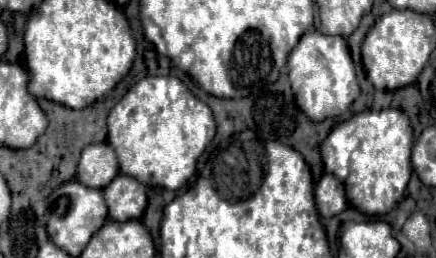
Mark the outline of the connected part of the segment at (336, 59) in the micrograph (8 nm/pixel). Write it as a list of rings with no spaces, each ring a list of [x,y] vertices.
[[[307,32],[301,36],[299,44],[291,50],[289,60],[289,82],[297,100],[297,106],[313,122],[321,122],[331,116],[343,114],[351,102],[359,96],[359,84],[355,78],[355,66],[343,38],[323,36],[319,32]]]

